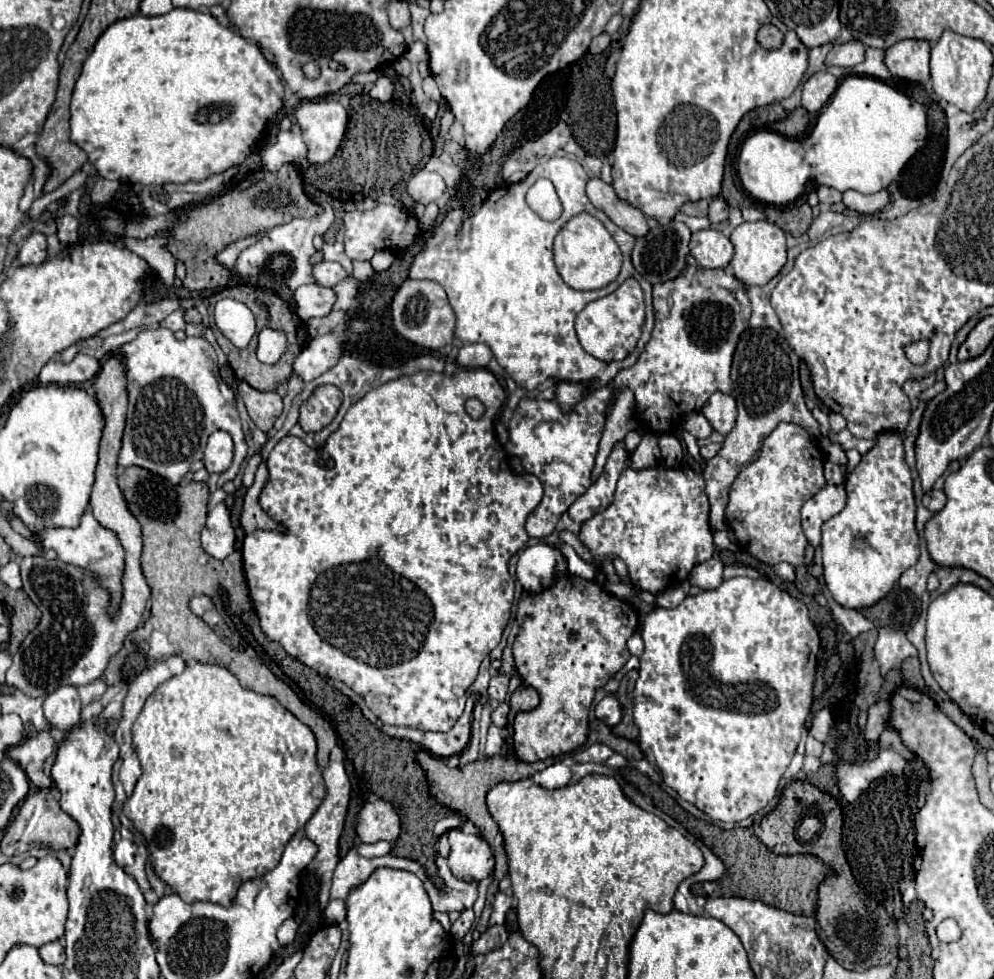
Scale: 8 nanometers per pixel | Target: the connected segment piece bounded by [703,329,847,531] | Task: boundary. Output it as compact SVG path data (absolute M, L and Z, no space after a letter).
M747 329L733 355L733 369L731 369L731 379L733 379L733 393L737 399L737 425L733 431L725 437L723 447L719 453L707 461L707 467L703 471L705 477L705 493L709 497L711 505L711 529L719 531L725 529L725 507L727 507L727 495L729 489L739 475L739 471L745 467L745 463L753 461L763 447L763 439L781 423L797 423L805 427L811 435L817 431L817 441L825 453L825 457L837 465L845 465L847 457L843 447L837 441L831 441L829 437L823 437L817 421L809 413L803 401L803 391L799 385L799 357L791 351L787 341L783 339L781 333L775 331L751 331Z

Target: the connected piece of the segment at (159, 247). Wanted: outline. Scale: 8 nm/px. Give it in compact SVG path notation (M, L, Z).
M163 231L159 237L149 237L145 241L137 241L137 239L123 239L125 247L131 249L135 255L139 255L141 259L145 259L163 279L163 283L167 287L173 285L175 279L175 259L171 257L171 253L165 249L167 243L167 231Z

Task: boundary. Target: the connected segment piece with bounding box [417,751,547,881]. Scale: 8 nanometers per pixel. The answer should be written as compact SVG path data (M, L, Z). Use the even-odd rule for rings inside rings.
M419 751L417 753L417 761L421 763L421 767L425 769L425 775L427 775L427 781L429 781L429 789L431 789L431 795L455 809L455 811L461 811L463 815L467 815L469 821L473 821L479 829L481 829L481 835L489 841L491 849L493 849L493 855L495 855L495 871L493 871L493 877L495 881L501 881L505 875L507 875L507 853L505 853L505 847L503 847L503 835L499 831L499 825L491 819L489 811L487 811L487 805L485 805L485 795L487 791L497 785L499 781L519 781L519 779L525 779L525 777L531 777L535 775L535 771L541 771L547 767L547 761L537 761L537 763L519 763L519 761L513 761L509 757L501 757L501 755L493 755L493 757L485 757L485 759L479 759L479 761L473 761L473 763L467 763L461 767L447 767L443 759L439 757L433 757L431 753L427 751Z

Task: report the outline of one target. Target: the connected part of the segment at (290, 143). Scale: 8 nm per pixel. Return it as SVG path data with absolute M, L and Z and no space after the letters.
M293 123L289 131L279 131L275 143L261 151L261 167L267 171L277 171L285 163L293 163L299 169L311 167L307 159L307 145L297 123Z

